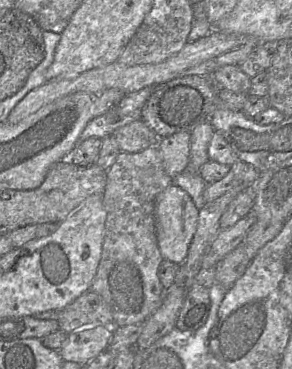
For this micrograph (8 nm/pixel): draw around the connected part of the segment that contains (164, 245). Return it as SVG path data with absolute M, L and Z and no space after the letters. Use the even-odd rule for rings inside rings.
M175 184L165 188L155 200L154 218L157 243L163 259L180 265L185 260L197 229L199 210L190 195Z

